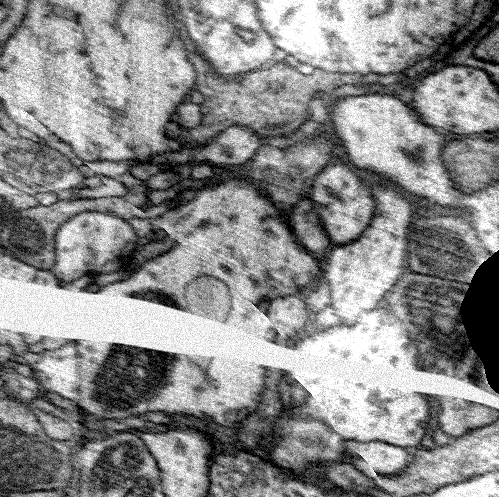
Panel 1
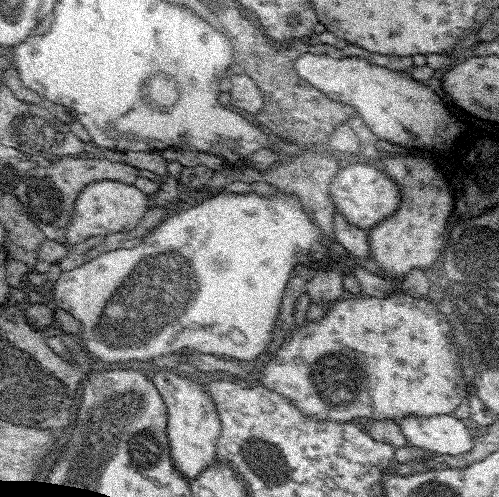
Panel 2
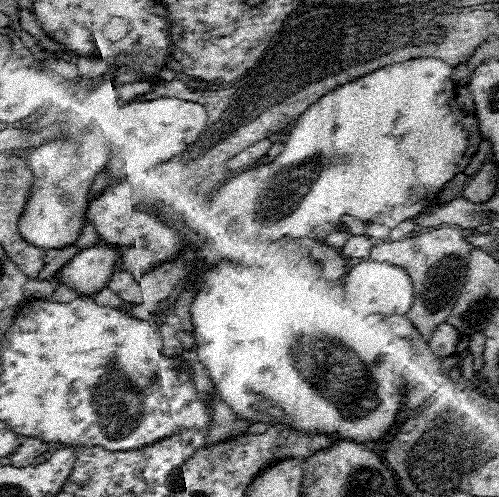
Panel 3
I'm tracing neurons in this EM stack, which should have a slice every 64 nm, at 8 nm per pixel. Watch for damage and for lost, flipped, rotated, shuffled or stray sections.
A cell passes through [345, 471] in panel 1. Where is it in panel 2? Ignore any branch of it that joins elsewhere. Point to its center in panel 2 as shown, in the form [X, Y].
[382, 430]

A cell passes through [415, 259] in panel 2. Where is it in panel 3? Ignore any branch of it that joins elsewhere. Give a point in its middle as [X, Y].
[63, 171]

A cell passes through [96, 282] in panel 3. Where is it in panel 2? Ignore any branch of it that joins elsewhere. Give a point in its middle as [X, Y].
[355, 241]

